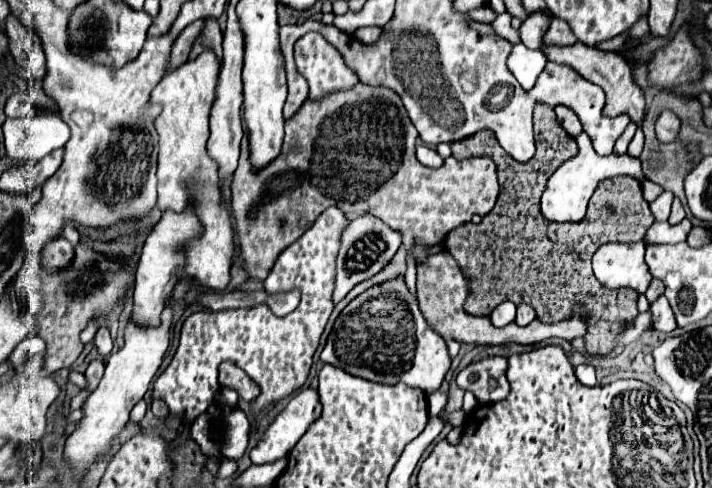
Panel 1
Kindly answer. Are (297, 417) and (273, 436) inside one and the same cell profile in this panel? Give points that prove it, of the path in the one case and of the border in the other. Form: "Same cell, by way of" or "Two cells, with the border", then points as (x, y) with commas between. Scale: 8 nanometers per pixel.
Same cell, by way of (288, 433)

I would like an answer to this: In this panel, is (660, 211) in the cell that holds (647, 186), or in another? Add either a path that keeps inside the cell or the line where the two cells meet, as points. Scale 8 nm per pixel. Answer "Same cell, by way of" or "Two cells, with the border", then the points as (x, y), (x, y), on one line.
Two cells, with the border (649, 204), (665, 190)

